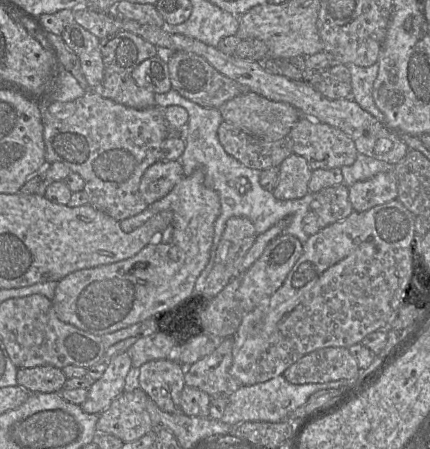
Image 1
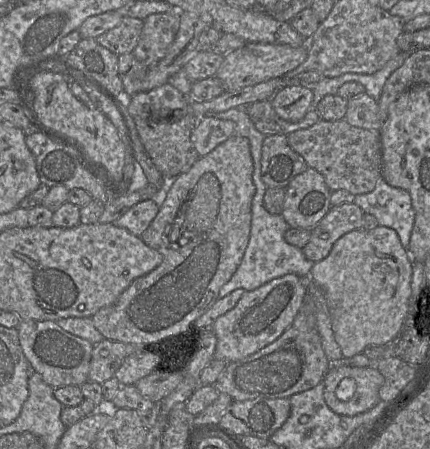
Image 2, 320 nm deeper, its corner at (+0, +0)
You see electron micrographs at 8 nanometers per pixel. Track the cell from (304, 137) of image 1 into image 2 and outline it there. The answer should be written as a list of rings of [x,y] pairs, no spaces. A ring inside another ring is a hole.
[[[319,120],[306,129],[287,137],[288,145],[306,161],[310,168],[323,175],[331,191],[346,190],[354,195],[372,192],[382,177],[380,132],[350,125],[346,120]]]

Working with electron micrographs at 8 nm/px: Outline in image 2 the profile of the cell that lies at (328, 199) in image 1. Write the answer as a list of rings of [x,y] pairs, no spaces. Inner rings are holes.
[[[355,203],[332,206],[311,229],[311,237],[302,248],[305,257],[314,263],[326,258],[340,237],[353,230],[362,229],[363,214],[363,210]]]

